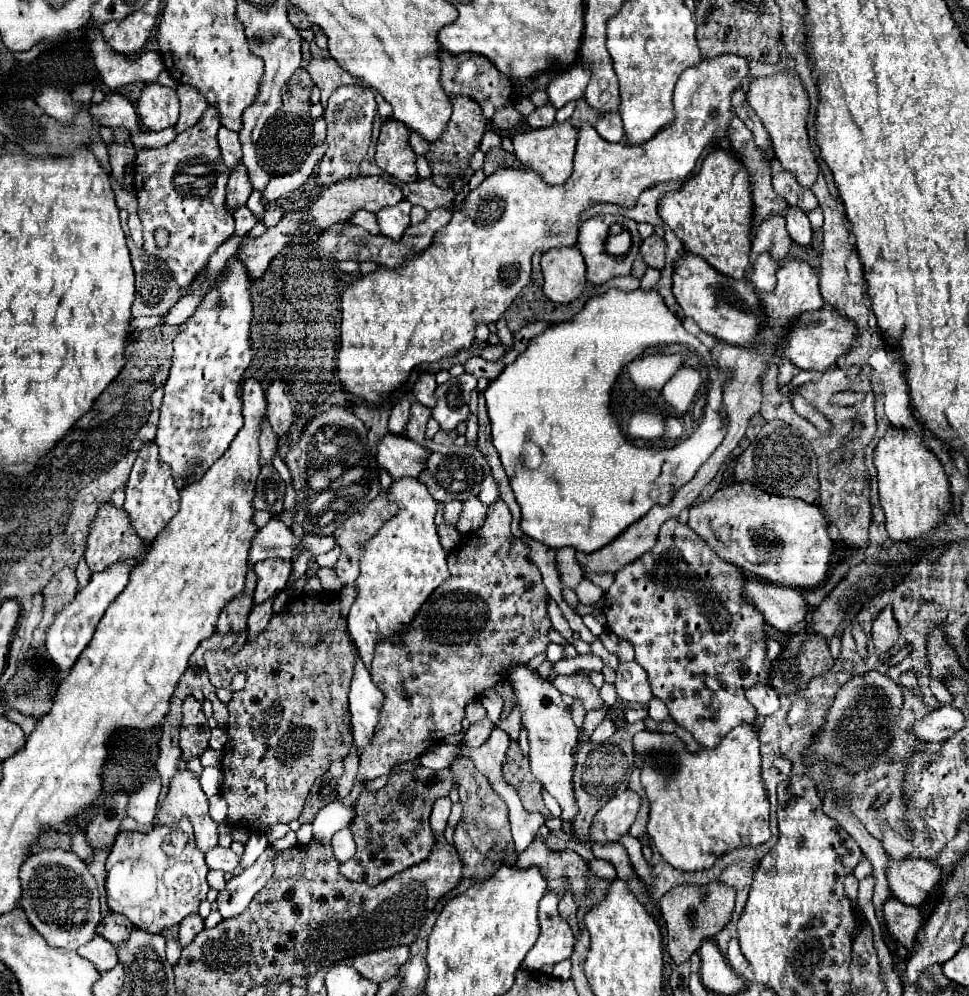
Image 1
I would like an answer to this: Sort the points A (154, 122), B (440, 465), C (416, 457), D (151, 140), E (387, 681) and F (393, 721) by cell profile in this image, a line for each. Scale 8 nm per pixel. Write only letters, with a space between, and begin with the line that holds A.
A
B
C
D
E F

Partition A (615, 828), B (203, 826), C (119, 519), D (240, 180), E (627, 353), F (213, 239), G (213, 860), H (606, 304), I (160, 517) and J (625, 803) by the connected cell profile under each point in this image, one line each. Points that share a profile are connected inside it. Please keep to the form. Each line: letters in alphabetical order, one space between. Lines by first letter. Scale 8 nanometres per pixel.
A J
B
C
D
E H
F
G
I

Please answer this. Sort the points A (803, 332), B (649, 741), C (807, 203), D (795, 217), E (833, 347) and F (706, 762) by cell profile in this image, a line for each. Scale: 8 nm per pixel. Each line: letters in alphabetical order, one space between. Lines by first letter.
A E
B F
C
D

